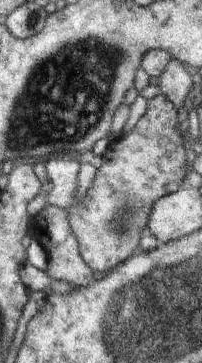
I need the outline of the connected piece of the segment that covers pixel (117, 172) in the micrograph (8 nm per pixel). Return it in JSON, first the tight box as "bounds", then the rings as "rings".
{"bounds":[66,92,186,273],"rings":[[[158,92],[147,101],[147,111],[134,128],[109,145],[103,159],[103,165],[98,168],[92,187],[81,199],[80,206],[66,209],[73,234],[78,240],[79,250],[84,261],[93,273],[106,273],[108,269],[120,265],[124,259],[139,250],[139,241],[147,233],[147,221],[154,202],[162,196],[174,193],[186,184],[185,167],[186,151],[179,130],[177,107],[162,93]]]}

